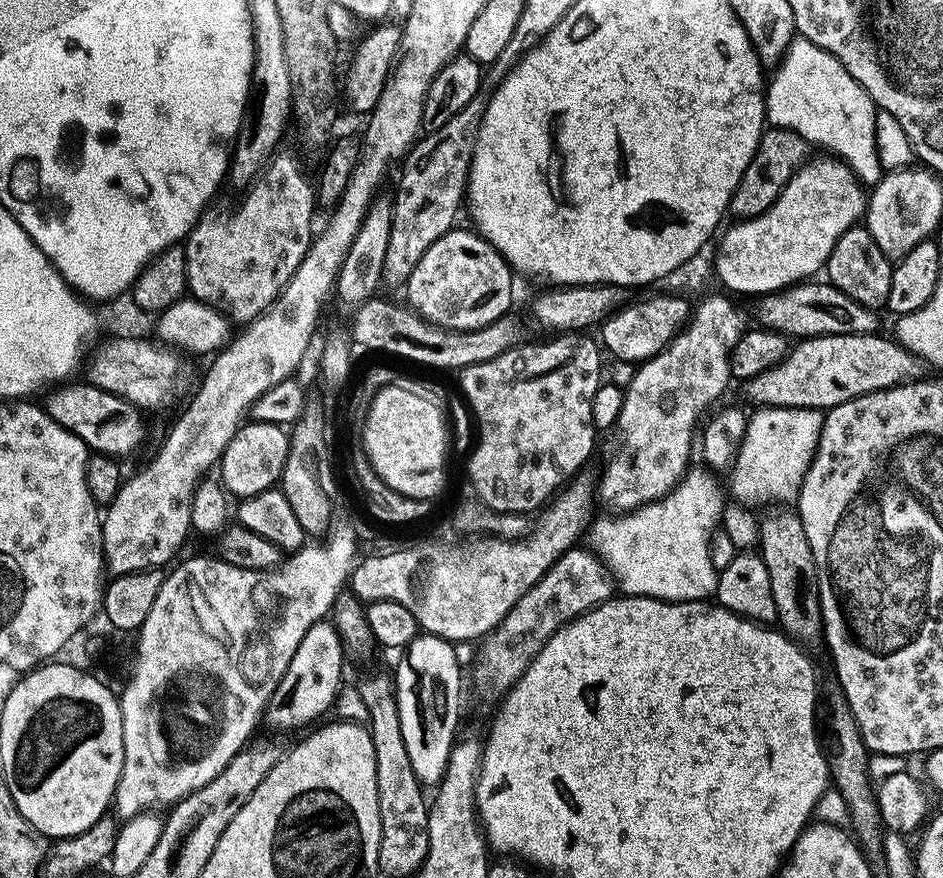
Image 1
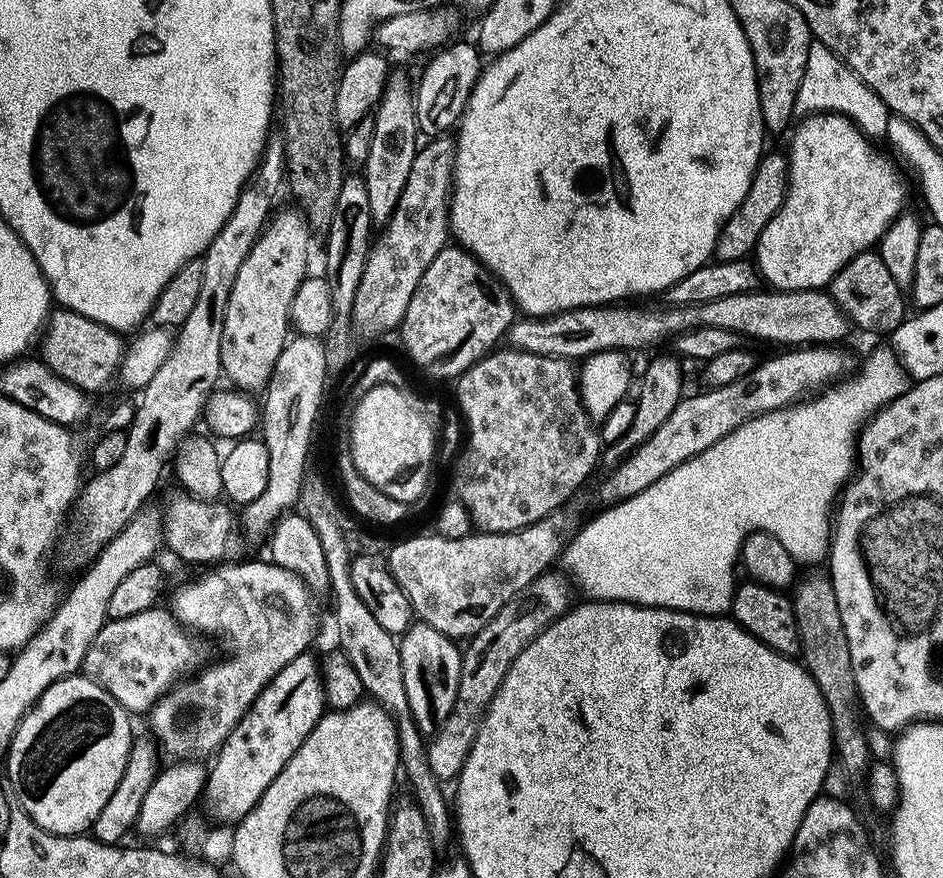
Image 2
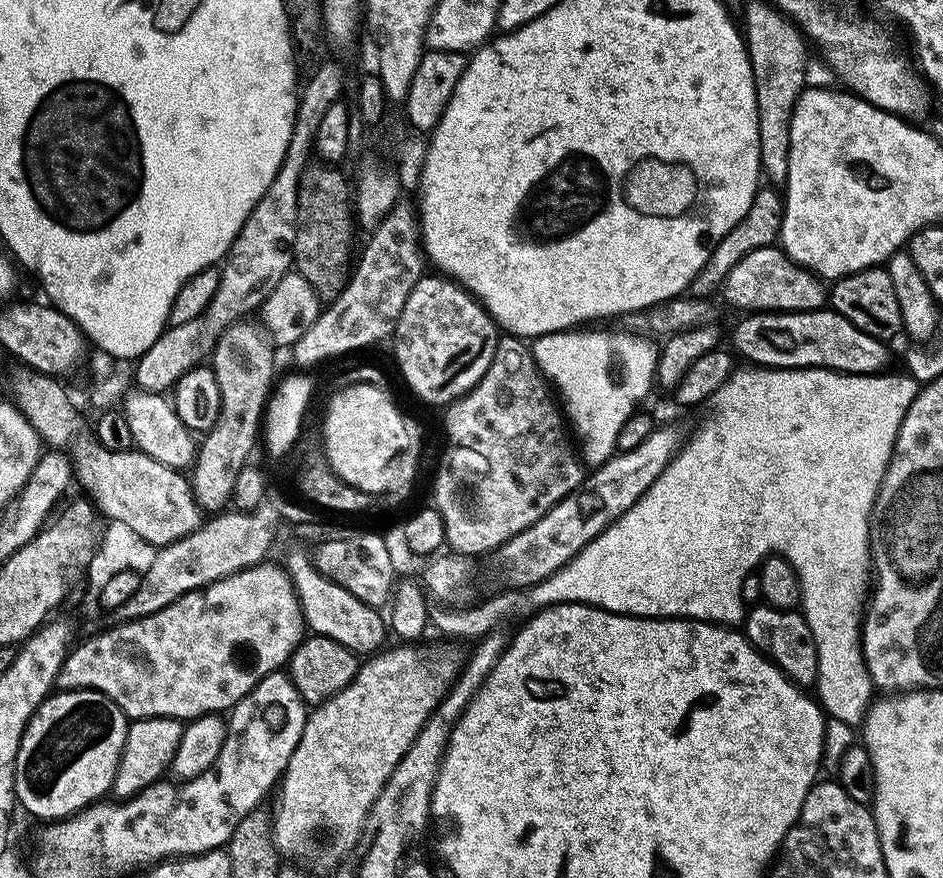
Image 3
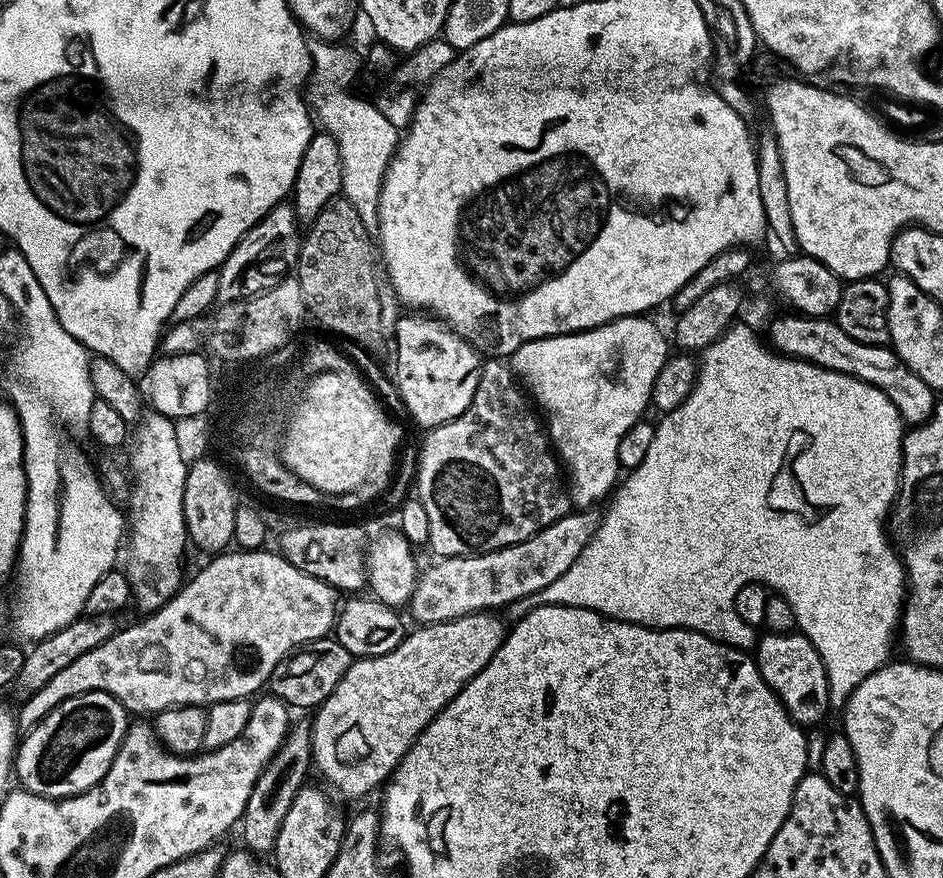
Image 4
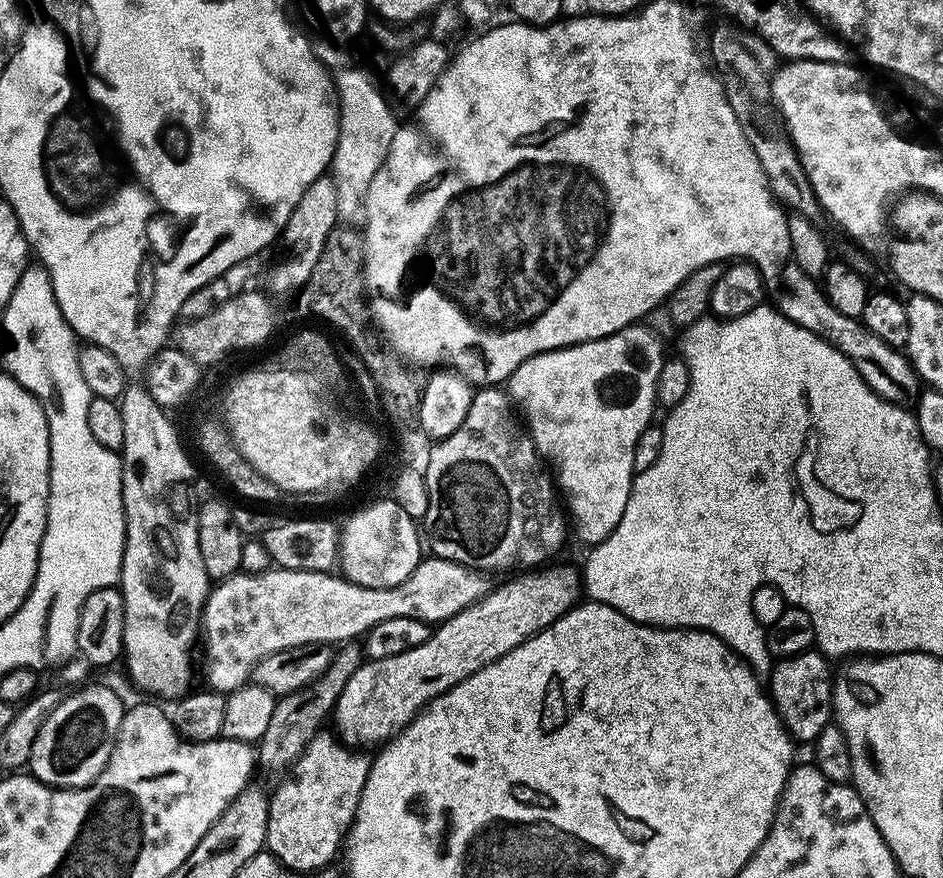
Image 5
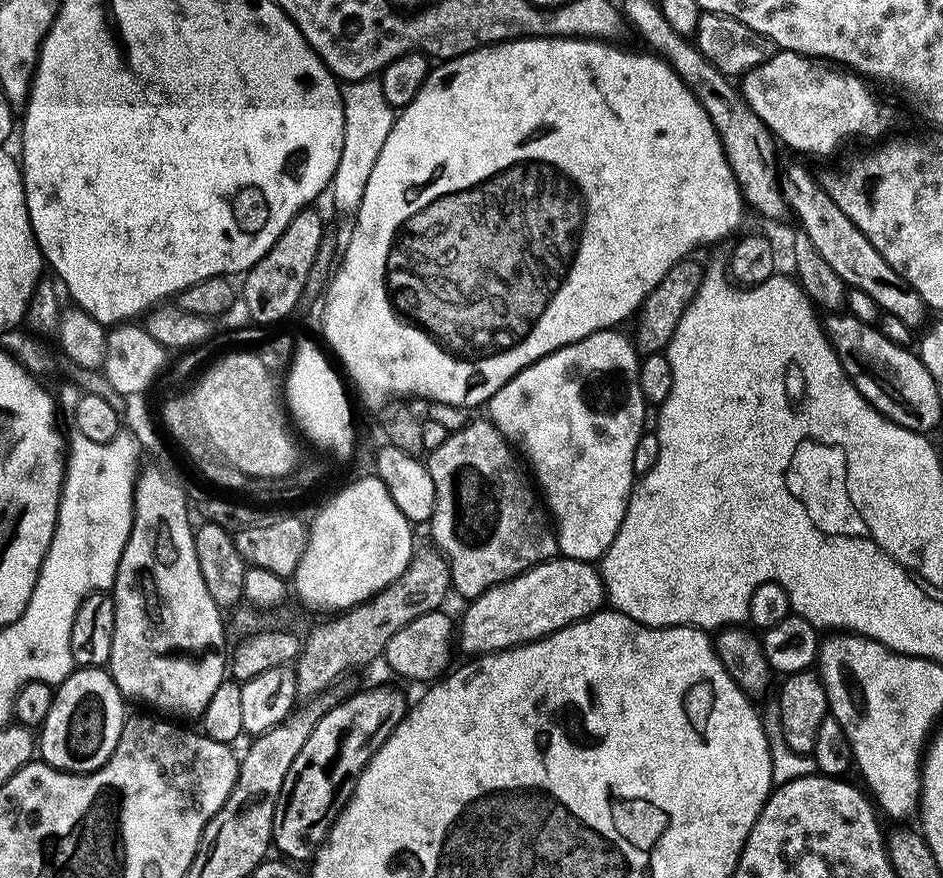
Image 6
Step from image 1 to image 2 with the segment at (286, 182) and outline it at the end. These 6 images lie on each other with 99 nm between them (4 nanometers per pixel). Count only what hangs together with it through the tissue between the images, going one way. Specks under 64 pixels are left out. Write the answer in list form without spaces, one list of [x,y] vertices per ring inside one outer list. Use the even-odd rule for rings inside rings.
[[[295,207],[284,208],[281,212],[273,211],[263,227],[255,244],[245,260],[238,267],[237,277],[230,286],[230,296],[226,298],[226,308],[222,318],[222,350],[220,366],[225,377],[233,380],[239,391],[247,394],[260,394],[268,386],[278,354],[282,354],[285,344],[290,339],[291,304],[308,271],[308,232],[309,225],[305,217]]]

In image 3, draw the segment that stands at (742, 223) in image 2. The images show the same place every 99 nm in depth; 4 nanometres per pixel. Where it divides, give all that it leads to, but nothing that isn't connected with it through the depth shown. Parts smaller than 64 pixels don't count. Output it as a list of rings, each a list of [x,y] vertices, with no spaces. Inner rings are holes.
[[[772,186],[757,188],[754,194],[754,202],[750,202],[750,210],[746,210],[742,222],[738,222],[738,226],[734,226],[734,230],[730,230],[730,234],[726,234],[726,238],[722,238],[722,242],[718,242],[718,246],[714,246],[710,258],[706,258],[702,270],[698,270],[698,274],[690,285],[691,295],[696,298],[716,296],[721,291],[723,282],[730,274],[730,270],[733,270],[734,266],[737,266],[746,254],[752,250],[775,245],[780,234],[780,218],[783,214],[783,195]]]

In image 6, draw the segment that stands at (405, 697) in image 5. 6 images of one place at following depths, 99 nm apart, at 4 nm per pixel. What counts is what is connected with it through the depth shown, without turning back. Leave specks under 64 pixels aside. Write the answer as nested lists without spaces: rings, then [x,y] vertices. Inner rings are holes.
[[[553,558],[545,564],[539,564],[509,580],[494,585],[467,605],[464,617],[458,620],[458,648],[468,654],[500,652],[503,648],[515,648],[518,644],[531,644],[532,641],[549,636],[559,628],[572,624],[575,620],[584,620],[593,612],[601,611],[606,604],[604,578],[595,563],[586,560]]]

